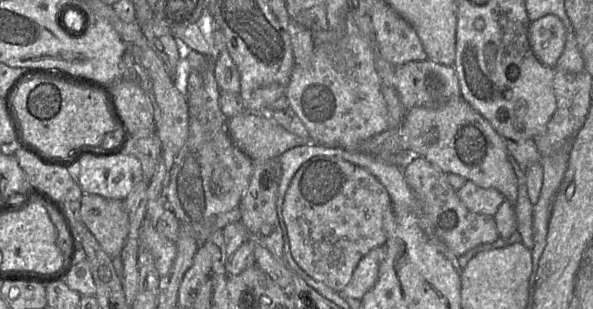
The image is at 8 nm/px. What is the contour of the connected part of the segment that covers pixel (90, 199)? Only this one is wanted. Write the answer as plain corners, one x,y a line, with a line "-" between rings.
83,194
80,214
103,250
111,258
119,256
129,232
124,201

